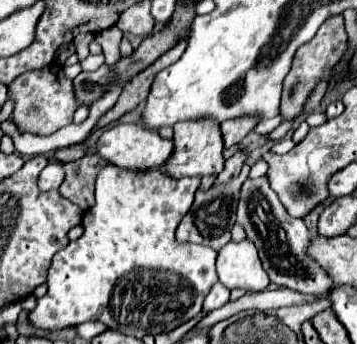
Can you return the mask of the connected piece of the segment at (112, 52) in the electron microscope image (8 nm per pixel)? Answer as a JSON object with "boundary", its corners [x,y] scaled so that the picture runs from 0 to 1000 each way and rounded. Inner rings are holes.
{"boundary":[[[317,78],[317,84],[294,84],[289,96],[272,96],[266,102],[266,119],[289,137],[289,160],[294,160],[294,183],[305,201],[322,195],[322,183],[333,177],[333,125],[339,125],[339,108],[345,96]]]}

